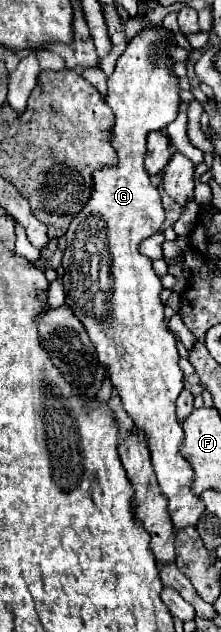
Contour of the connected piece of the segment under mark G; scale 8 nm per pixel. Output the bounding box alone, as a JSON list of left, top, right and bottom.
[63,26,203,528]

